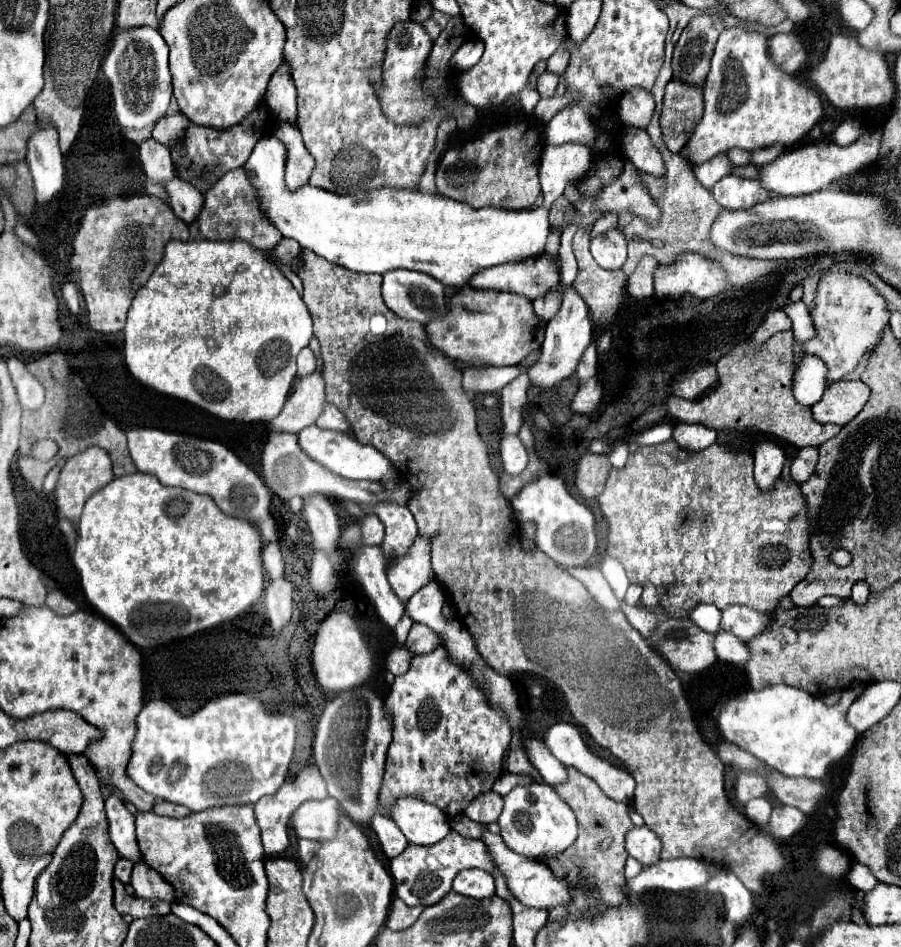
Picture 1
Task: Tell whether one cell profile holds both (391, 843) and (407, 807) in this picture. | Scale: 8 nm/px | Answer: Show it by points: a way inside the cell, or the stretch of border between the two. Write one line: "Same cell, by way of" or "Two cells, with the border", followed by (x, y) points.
Two cells, with the border (386, 812), (393, 820), (393, 823), (400, 827), (409, 844)

